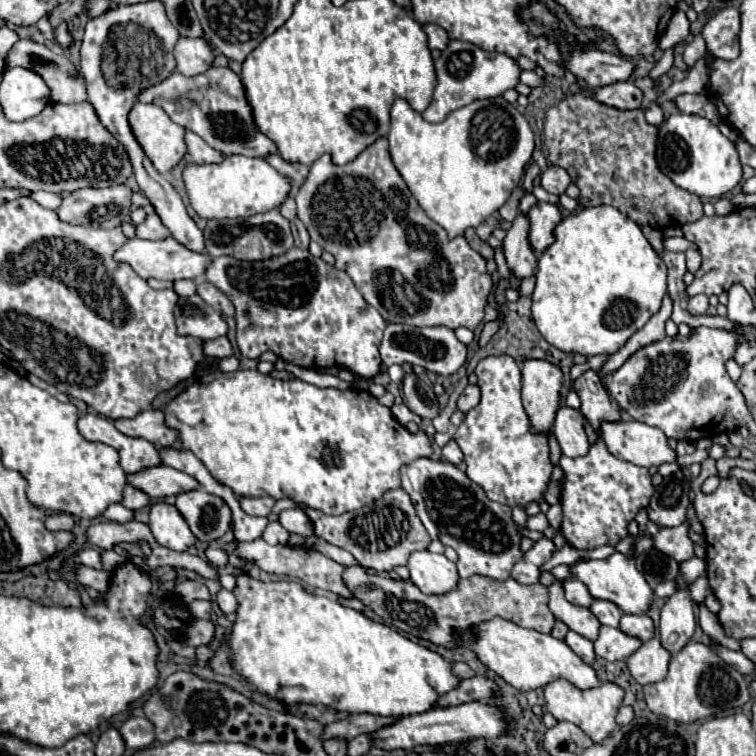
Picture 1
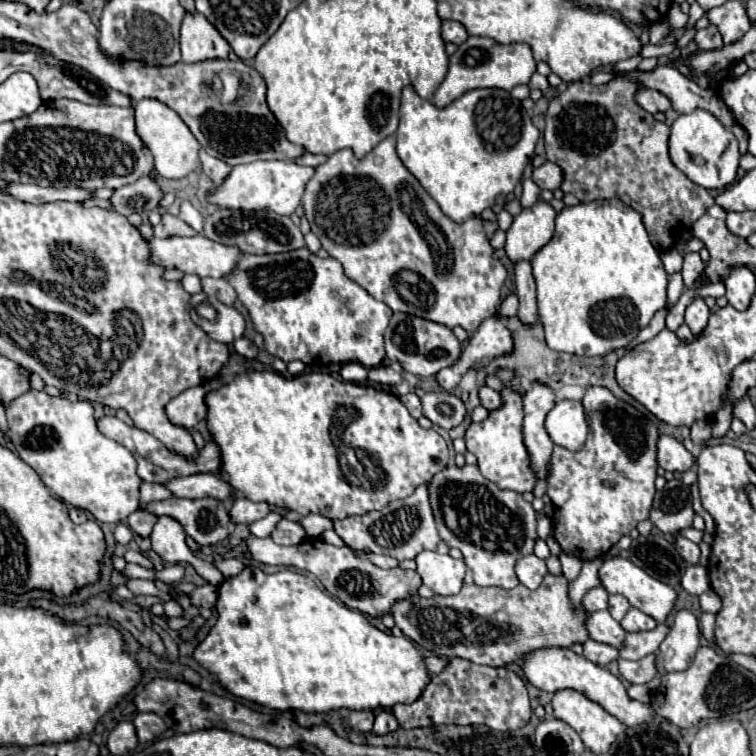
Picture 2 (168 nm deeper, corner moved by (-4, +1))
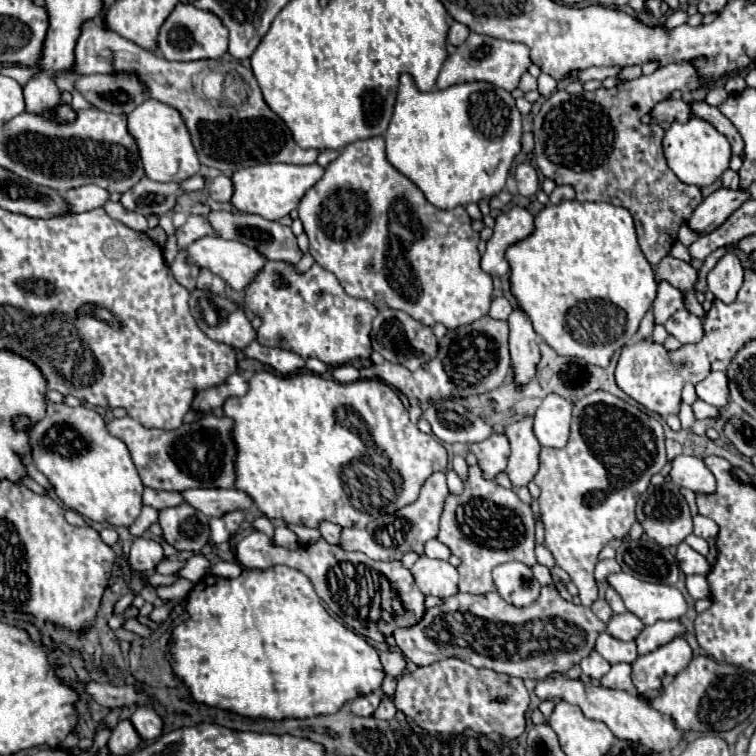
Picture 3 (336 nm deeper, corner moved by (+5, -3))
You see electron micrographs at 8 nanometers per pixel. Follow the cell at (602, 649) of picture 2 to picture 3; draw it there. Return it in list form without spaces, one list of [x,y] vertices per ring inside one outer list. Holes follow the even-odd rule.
[[[595,650],[589,652],[589,656],[585,656],[581,662],[579,662],[583,674],[587,674],[589,678],[593,680],[599,680],[601,676],[605,676],[611,668],[609,662],[605,662],[605,658],[601,658],[601,654],[597,654]]]

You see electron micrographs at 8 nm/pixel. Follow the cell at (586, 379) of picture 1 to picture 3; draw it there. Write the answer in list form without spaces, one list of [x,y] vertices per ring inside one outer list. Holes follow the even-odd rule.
[[[595,390],[593,394],[587,394],[579,402],[575,402],[567,446],[561,450],[541,448],[539,462],[541,466],[535,476],[535,484],[541,490],[539,506],[545,526],[545,546],[551,550],[555,564],[571,576],[573,584],[579,590],[581,604],[591,606],[597,598],[597,582],[593,578],[593,570],[599,550],[609,540],[627,536],[631,524],[635,522],[637,498],[647,490],[651,476],[667,464],[663,428],[647,412],[623,402],[621,398],[605,390]]]

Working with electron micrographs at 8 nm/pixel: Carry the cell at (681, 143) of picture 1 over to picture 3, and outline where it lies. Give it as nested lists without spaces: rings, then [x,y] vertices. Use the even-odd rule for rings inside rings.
[[[689,118],[685,124],[673,122],[663,138],[663,152],[667,158],[667,166],[675,172],[675,176],[685,184],[695,184],[699,188],[711,186],[721,174],[729,168],[731,146],[723,134],[719,134],[709,122],[701,118]]]

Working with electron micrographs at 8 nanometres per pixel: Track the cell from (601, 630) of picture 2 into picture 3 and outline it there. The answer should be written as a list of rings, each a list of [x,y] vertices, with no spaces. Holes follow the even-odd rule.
[[[601,632],[597,642],[595,642],[595,650],[609,662],[609,664],[617,664],[617,662],[635,662],[637,658],[637,650],[635,650],[635,642],[623,642],[613,638],[607,632]]]

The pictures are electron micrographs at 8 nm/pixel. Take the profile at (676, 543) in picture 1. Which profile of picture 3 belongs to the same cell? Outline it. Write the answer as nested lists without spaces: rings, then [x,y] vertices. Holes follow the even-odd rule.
[[[681,542],[677,546],[677,560],[679,560],[681,570],[687,576],[691,576],[691,574],[707,574],[709,572],[707,560],[701,554],[697,554],[691,546],[687,546],[685,542]]]

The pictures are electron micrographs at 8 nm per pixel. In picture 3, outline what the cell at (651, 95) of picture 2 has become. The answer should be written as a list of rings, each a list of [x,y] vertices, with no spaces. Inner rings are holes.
[[[673,98],[661,100],[649,114],[659,124],[661,122],[669,122],[669,124],[671,122],[687,122],[693,116],[689,110],[689,104],[685,100],[673,100]]]

